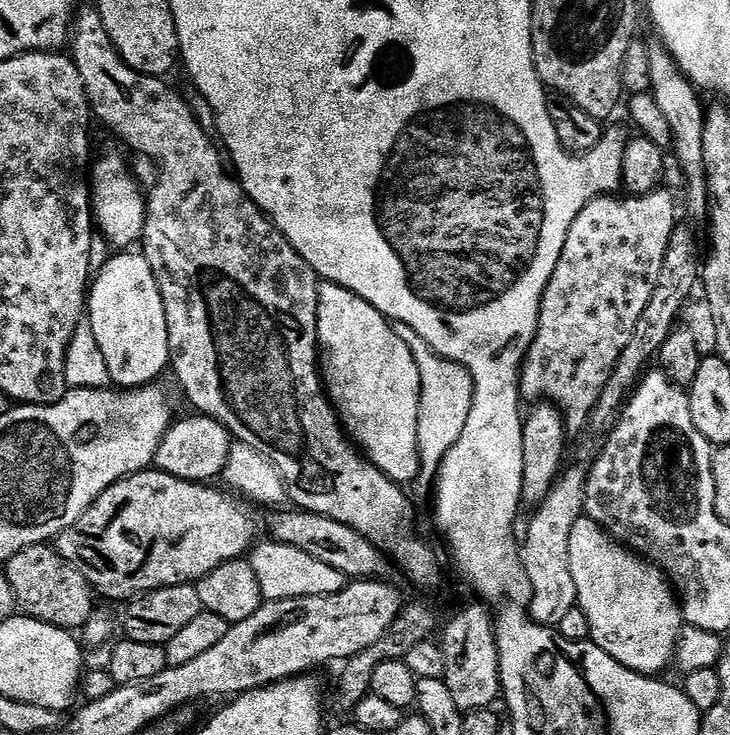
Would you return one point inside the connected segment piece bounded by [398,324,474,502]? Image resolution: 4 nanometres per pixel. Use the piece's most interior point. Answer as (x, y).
(446, 389)

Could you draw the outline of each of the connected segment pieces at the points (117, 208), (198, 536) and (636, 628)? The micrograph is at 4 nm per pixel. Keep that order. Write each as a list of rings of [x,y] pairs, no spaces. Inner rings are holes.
[[[104,156],[96,165],[94,164],[90,168],[90,199],[95,227],[113,249],[131,249],[135,245],[132,243],[135,240],[137,243],[144,234],[148,209],[145,193],[140,193],[139,182],[128,173],[122,157]]]
[[[159,470],[135,472],[133,476],[109,486],[89,506],[86,514],[78,518],[74,526],[60,533],[58,537],[60,556],[83,566],[83,574],[93,589],[101,597],[109,596],[112,600],[128,602],[144,595],[145,592],[153,592],[159,588],[196,584],[206,574],[210,574],[210,570],[231,560],[241,559],[257,539],[256,524],[248,513],[249,505],[239,504],[235,500],[237,499],[235,495],[227,491],[219,492],[212,487],[216,486],[174,478]]]
[[[587,514],[574,522],[574,531],[570,534],[570,564],[574,570],[574,582],[578,586],[578,606],[586,618],[590,618],[592,643],[606,650],[606,654],[613,656],[623,668],[645,674],[663,673],[660,671],[671,660],[673,663],[677,655],[682,631],[682,608],[668,577],[655,564],[614,539]]]

